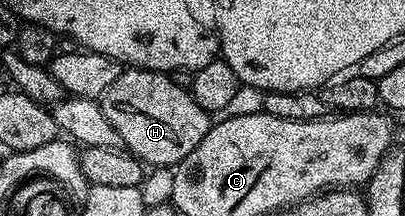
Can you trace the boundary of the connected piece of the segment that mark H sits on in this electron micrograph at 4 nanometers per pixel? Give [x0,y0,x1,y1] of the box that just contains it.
[99,69,211,168]

